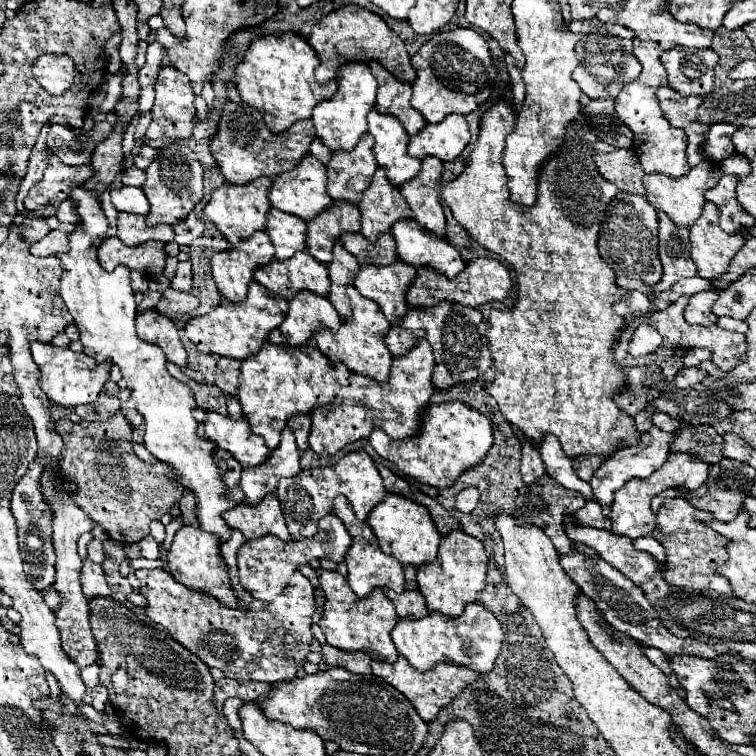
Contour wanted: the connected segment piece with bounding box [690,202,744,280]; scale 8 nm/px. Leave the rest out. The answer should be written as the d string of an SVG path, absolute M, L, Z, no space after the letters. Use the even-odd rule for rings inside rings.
M706 202L704 212L690 226L690 244L692 260L698 266L698 276L714 280L728 270L732 256L744 244L744 236L726 234L718 224L716 204Z

